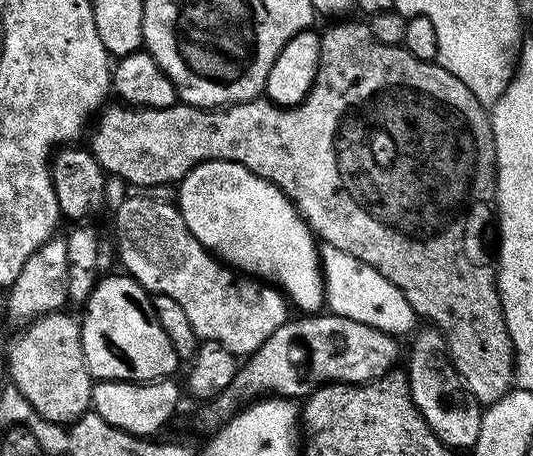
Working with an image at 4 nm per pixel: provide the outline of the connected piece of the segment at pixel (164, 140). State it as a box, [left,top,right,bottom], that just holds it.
[88,19,515,407]

